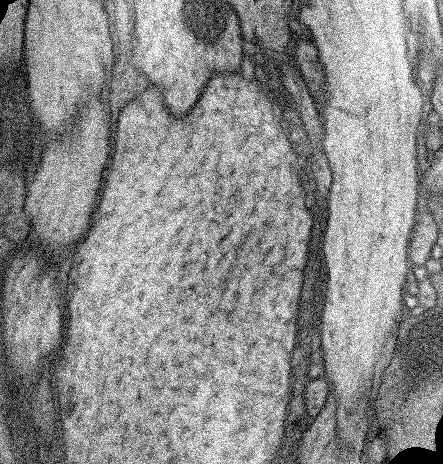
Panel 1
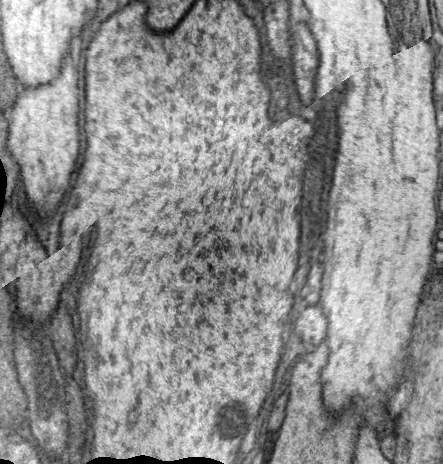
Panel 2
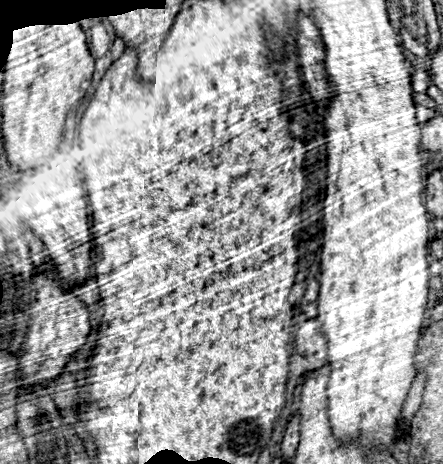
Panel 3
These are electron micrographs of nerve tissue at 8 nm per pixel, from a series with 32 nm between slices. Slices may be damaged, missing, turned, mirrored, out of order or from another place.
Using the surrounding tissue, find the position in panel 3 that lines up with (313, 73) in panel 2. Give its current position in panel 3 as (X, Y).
(320, 64)

